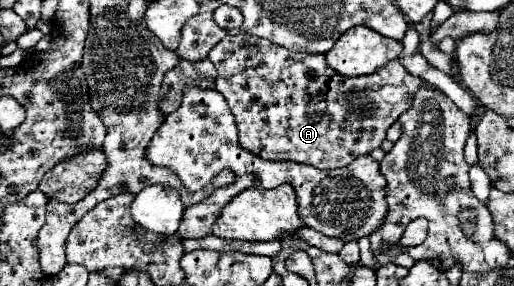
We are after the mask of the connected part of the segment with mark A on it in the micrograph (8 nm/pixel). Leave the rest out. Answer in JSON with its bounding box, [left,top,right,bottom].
[209,33,437,171]

